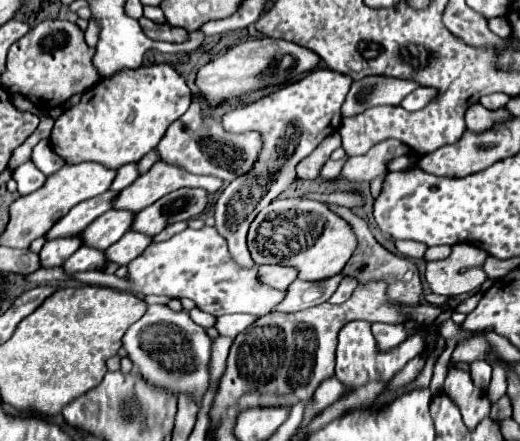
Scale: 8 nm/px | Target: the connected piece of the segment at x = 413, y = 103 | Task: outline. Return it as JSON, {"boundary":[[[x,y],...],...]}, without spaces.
{"boundary":[[[421,87],[412,92],[408,98],[405,98],[400,106],[407,111],[414,112],[426,107],[431,100],[433,100],[438,94],[437,89],[430,87]]]}

